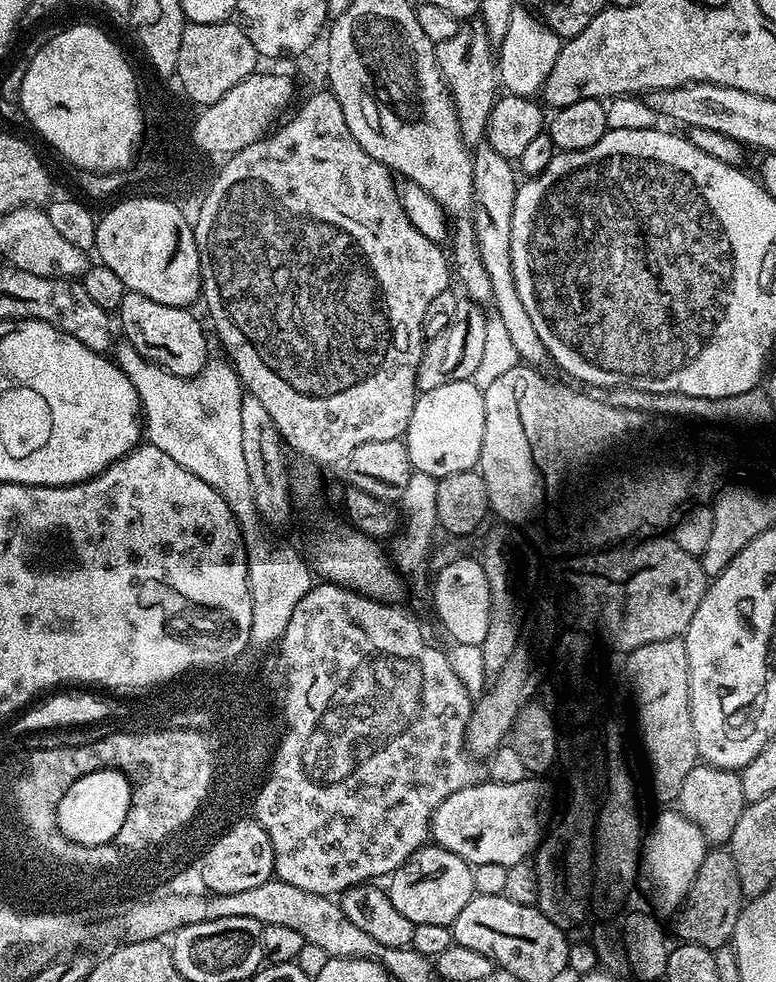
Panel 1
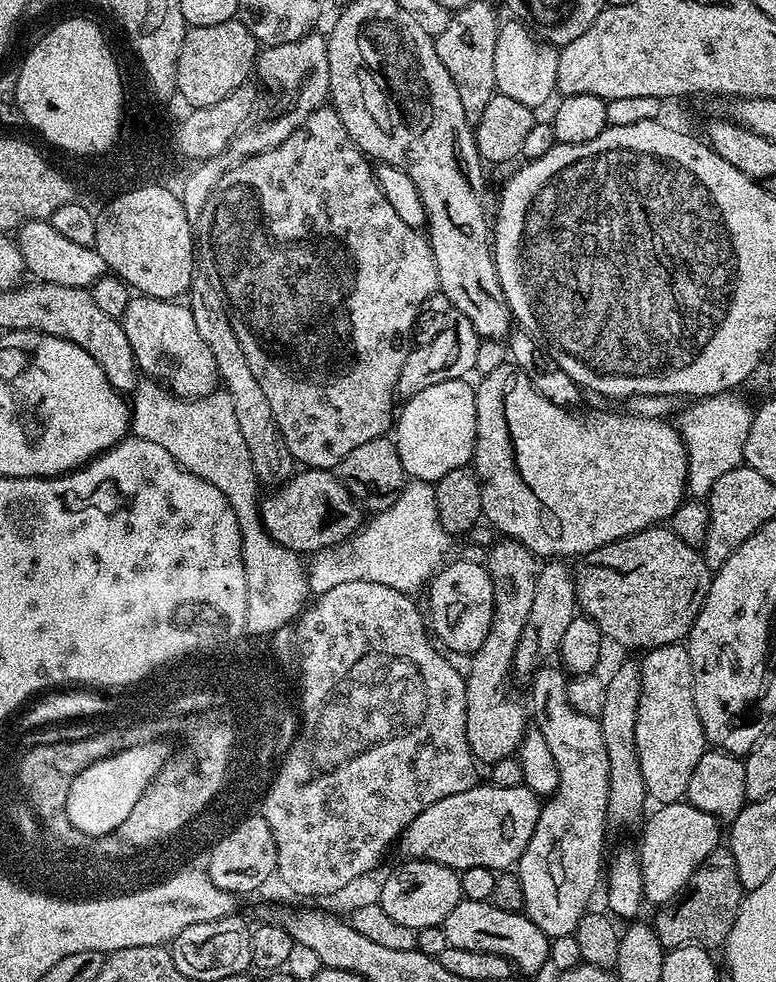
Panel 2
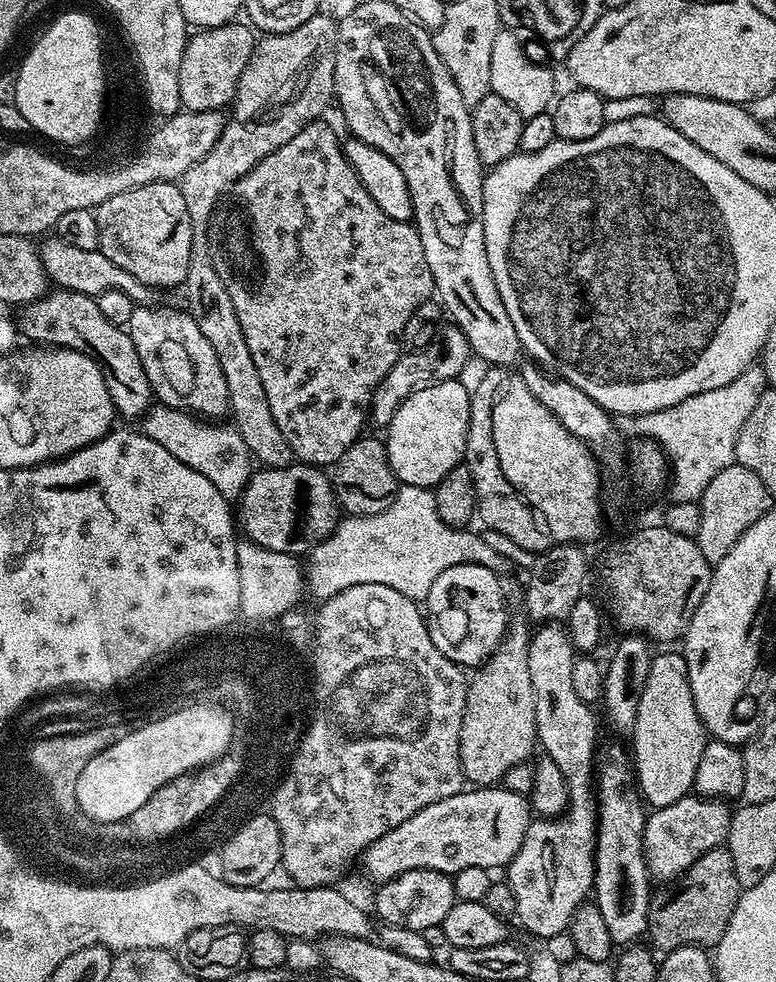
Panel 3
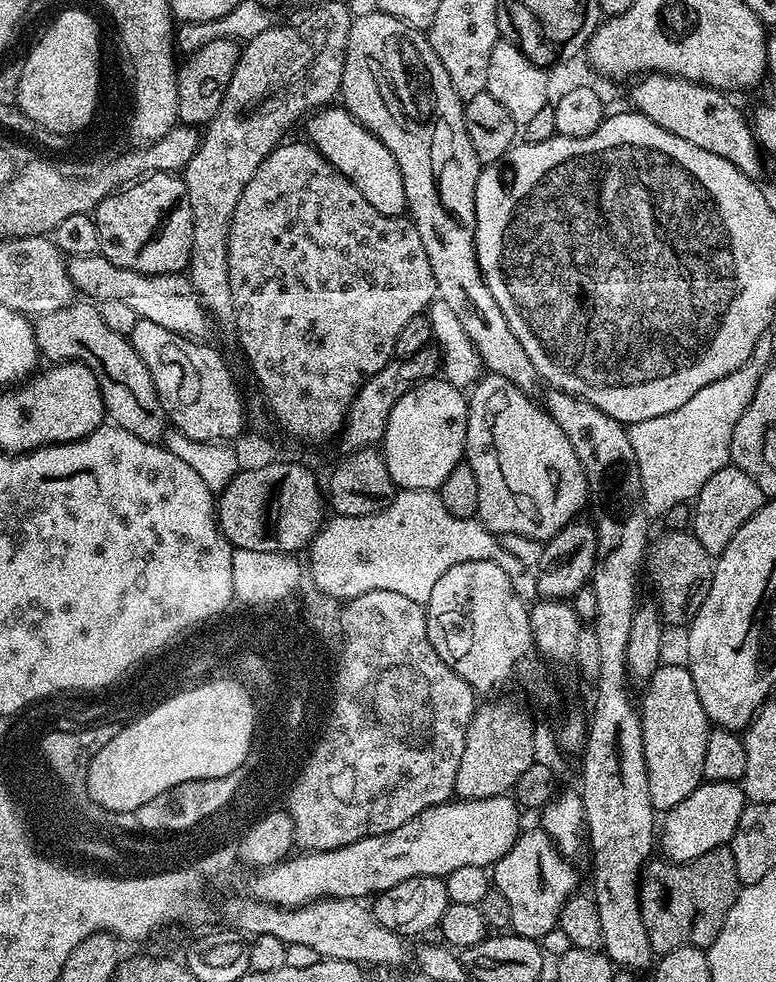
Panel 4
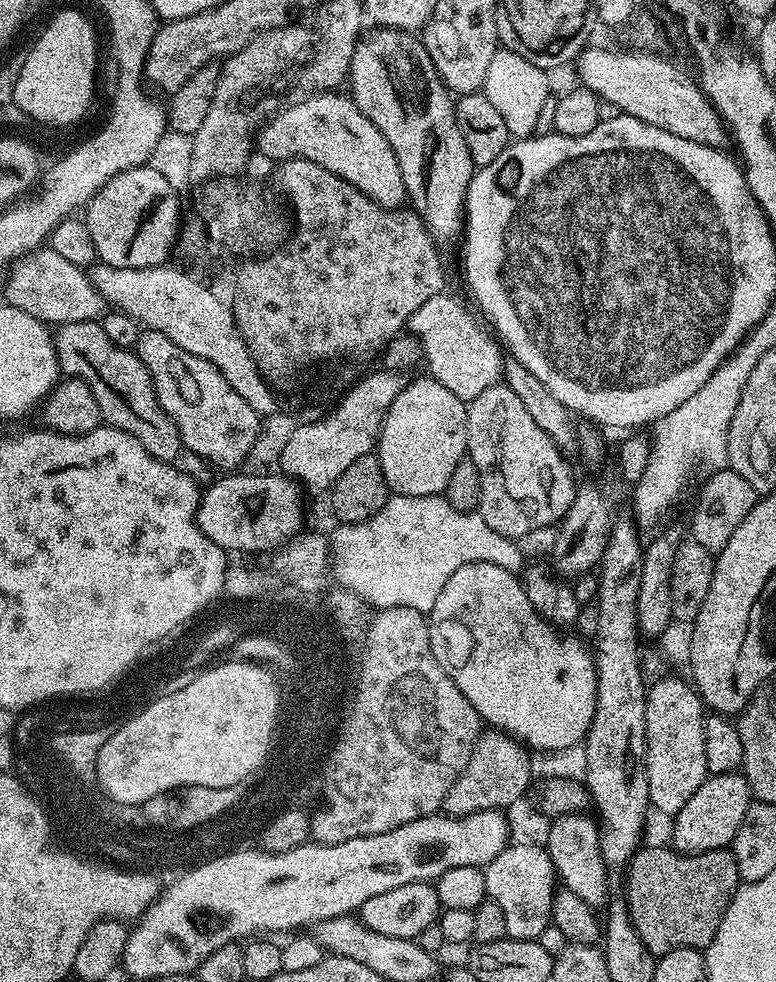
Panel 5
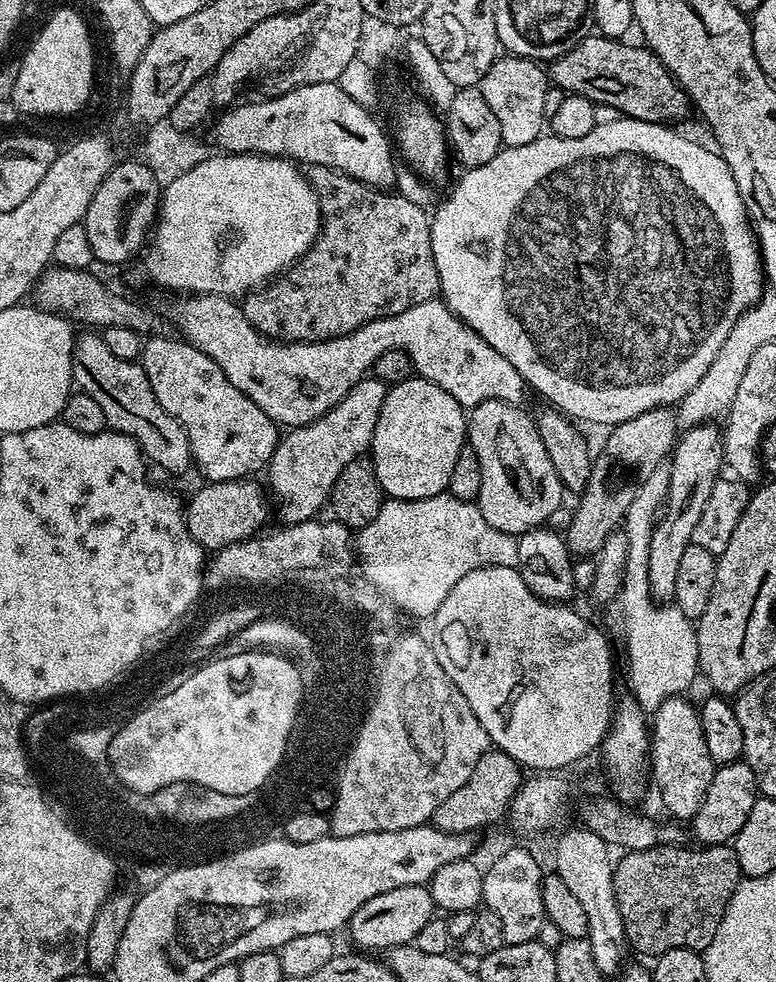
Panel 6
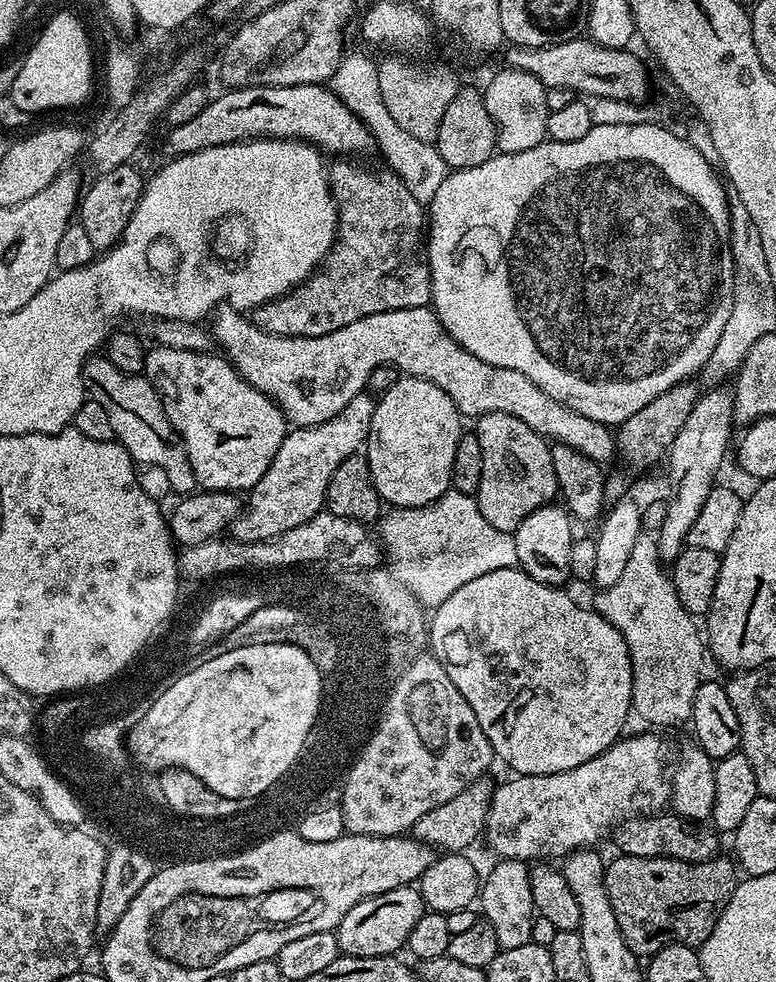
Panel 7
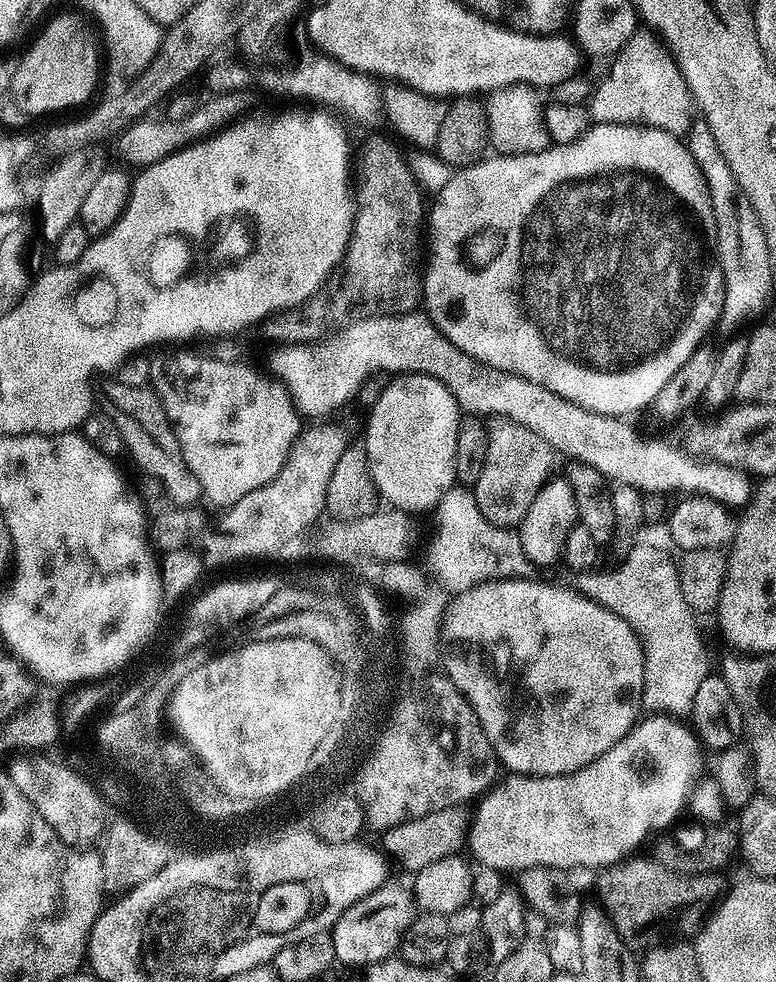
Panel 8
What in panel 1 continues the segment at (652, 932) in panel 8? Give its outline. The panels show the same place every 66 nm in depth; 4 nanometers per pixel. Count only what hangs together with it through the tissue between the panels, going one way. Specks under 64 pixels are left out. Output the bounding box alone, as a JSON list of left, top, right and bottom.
[675,846,745,950]

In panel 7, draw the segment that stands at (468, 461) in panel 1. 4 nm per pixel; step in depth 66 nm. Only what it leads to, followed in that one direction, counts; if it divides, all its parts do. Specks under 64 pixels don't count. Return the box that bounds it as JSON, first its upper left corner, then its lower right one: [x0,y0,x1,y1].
[366,375,462,508]

